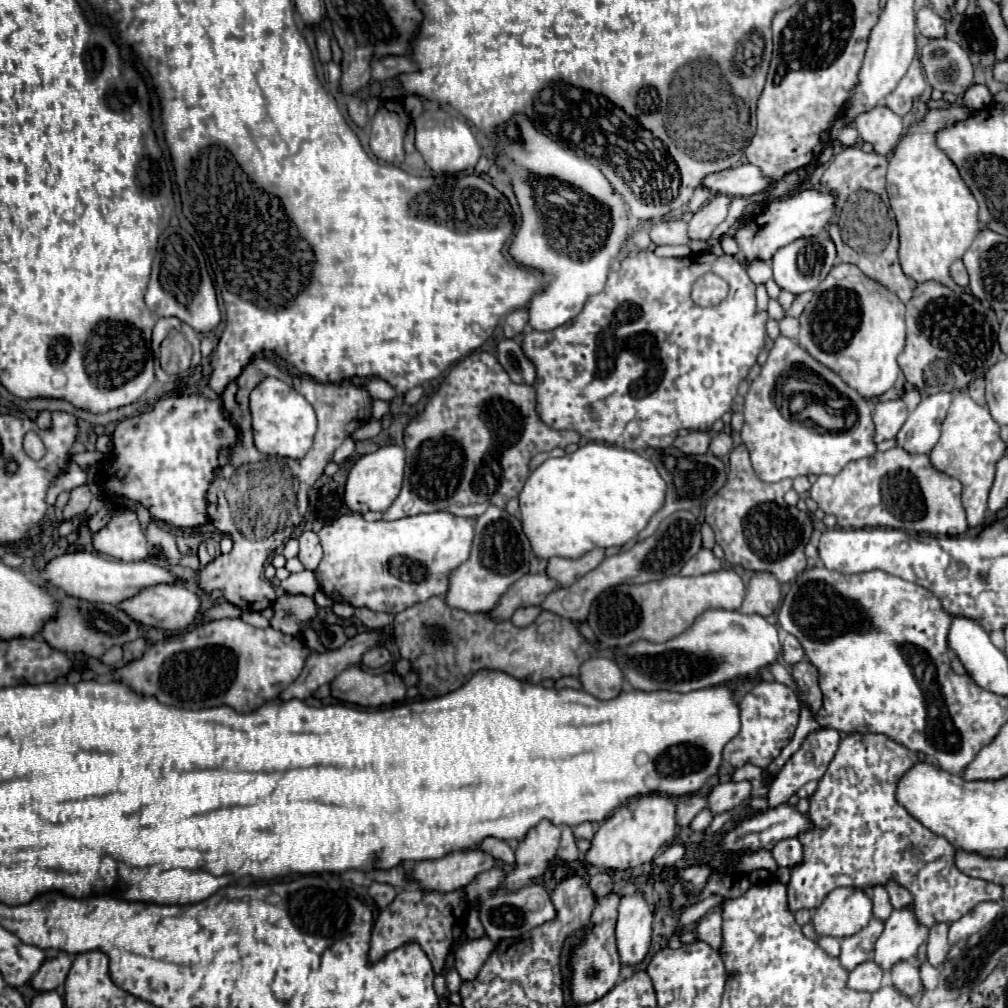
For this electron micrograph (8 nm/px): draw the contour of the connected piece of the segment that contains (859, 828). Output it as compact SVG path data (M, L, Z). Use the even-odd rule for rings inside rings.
M850 733L840 741L834 759L828 765L826 775L818 781L816 793L810 797L810 819L814 831L810 833L810 843L804 843L804 861L794 867L788 881L788 905L790 911L814 909L824 897L836 887L874 887L884 885L894 879L910 893L914 893L916 919L932 927L936 923L954 923L966 915L974 905L982 901L998 901L1002 897L1002 887L982 879L972 879L958 871L954 865L956 849L940 835L926 829L918 819L914 819L896 799L898 781L920 763L922 757L908 747L896 743L894 739L880 733Z

